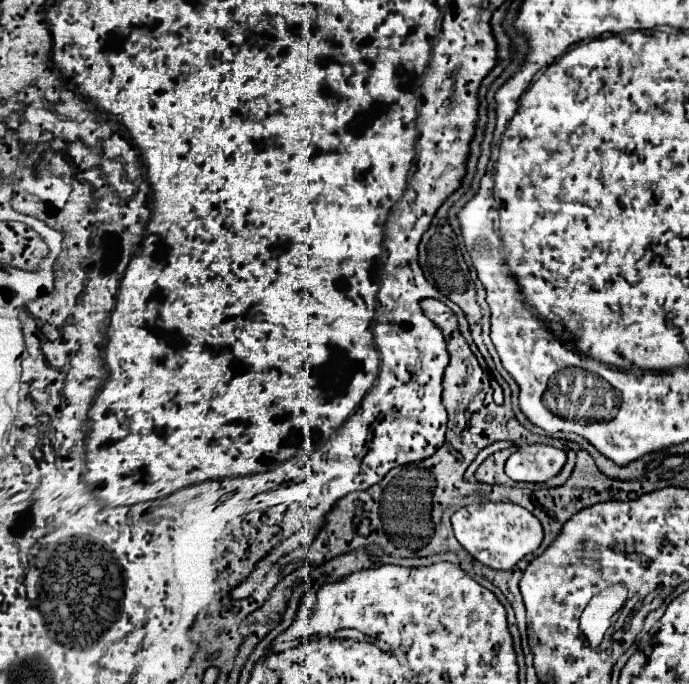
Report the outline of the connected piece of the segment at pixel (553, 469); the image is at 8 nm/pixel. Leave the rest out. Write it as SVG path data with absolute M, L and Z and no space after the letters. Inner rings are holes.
M530 444L518 448L506 462L506 474L516 482L546 482L560 474L566 464L566 450Z

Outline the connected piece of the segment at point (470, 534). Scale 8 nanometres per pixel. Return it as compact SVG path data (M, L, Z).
M484 502L464 506L454 512L452 528L456 540L462 544L464 550L470 552L470 556L494 570L510 570L512 566L516 566L526 554L534 552L540 546L544 536L538 518L512 502Z

